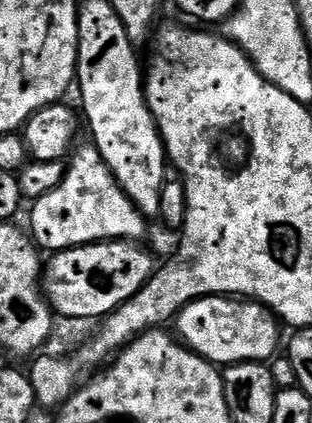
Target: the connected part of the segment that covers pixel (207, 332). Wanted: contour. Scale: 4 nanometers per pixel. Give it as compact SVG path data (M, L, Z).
M233 296L198 298L178 313L177 326L177 337L201 358L207 358L219 368L238 362L269 363L279 353L279 319L253 300L239 300Z

